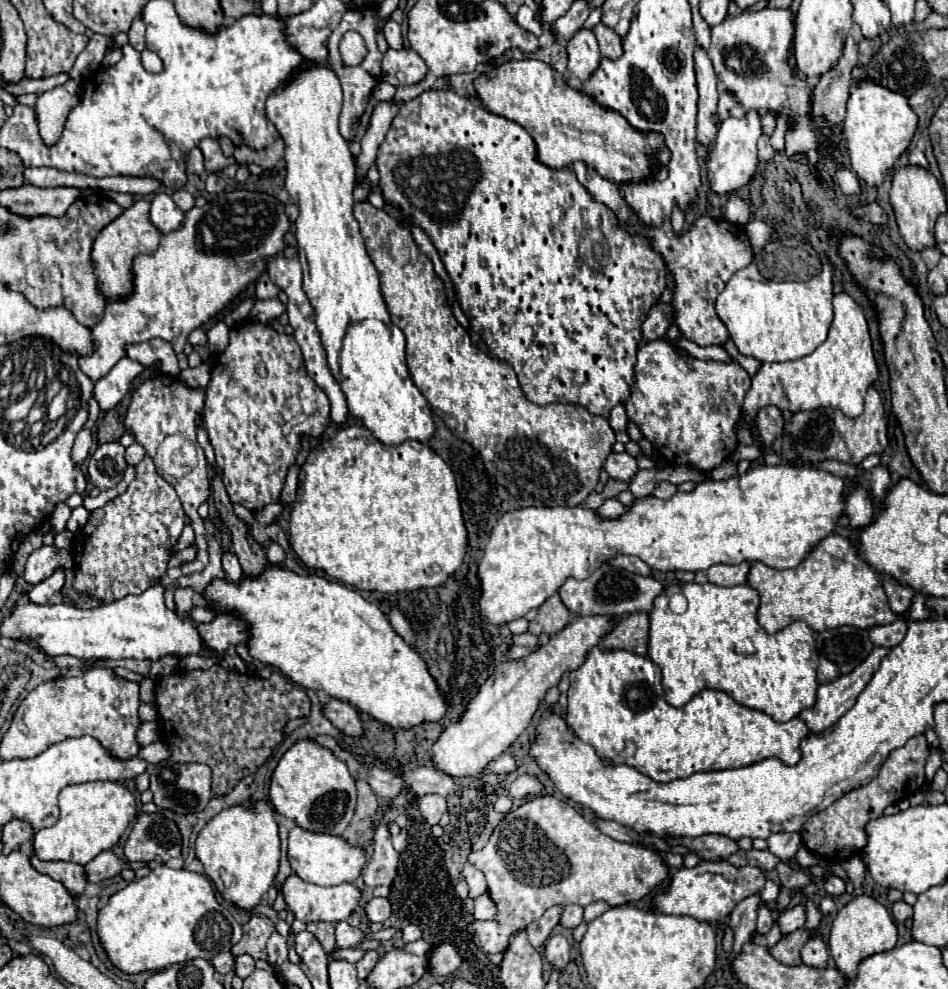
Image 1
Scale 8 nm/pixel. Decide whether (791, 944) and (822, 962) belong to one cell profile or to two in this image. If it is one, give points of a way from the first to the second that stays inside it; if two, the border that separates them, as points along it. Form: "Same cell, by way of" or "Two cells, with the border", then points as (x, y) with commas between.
Two cells, with the border (801, 963), (800, 952), (802, 946), (813, 935), (819, 935)

